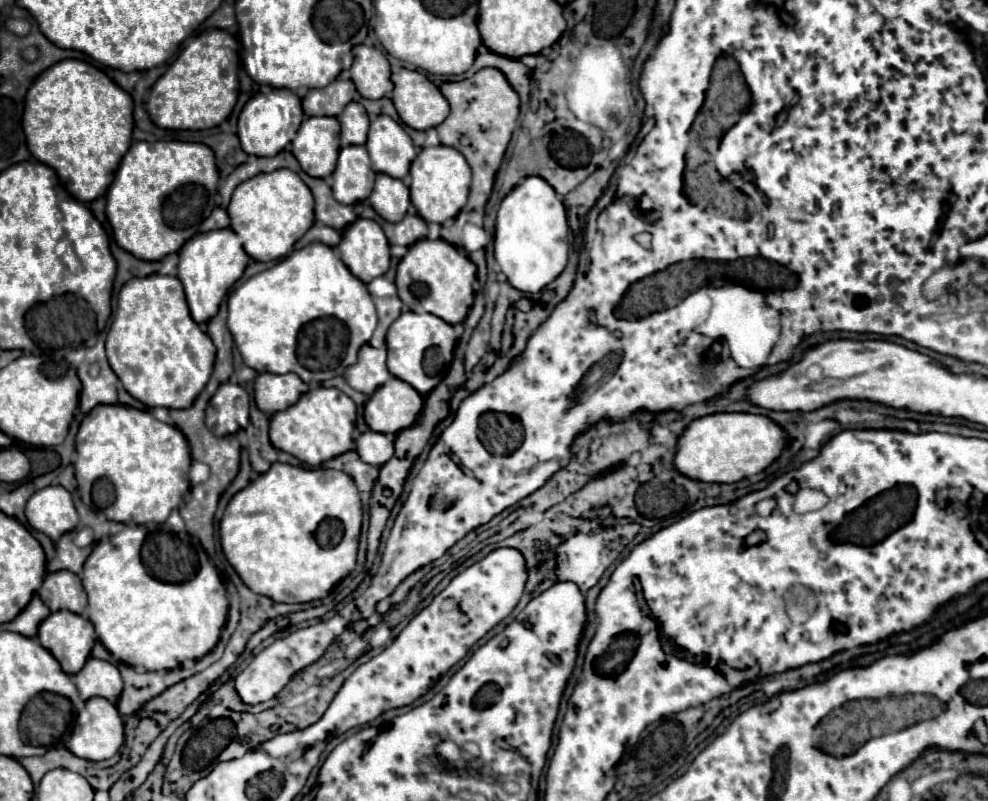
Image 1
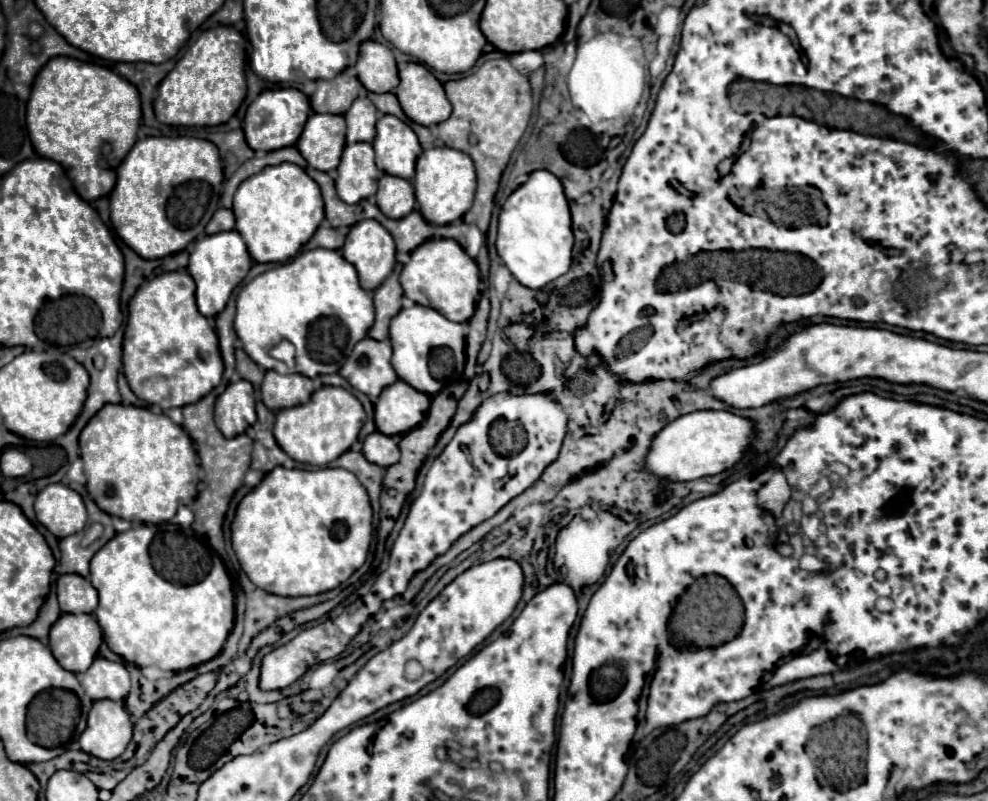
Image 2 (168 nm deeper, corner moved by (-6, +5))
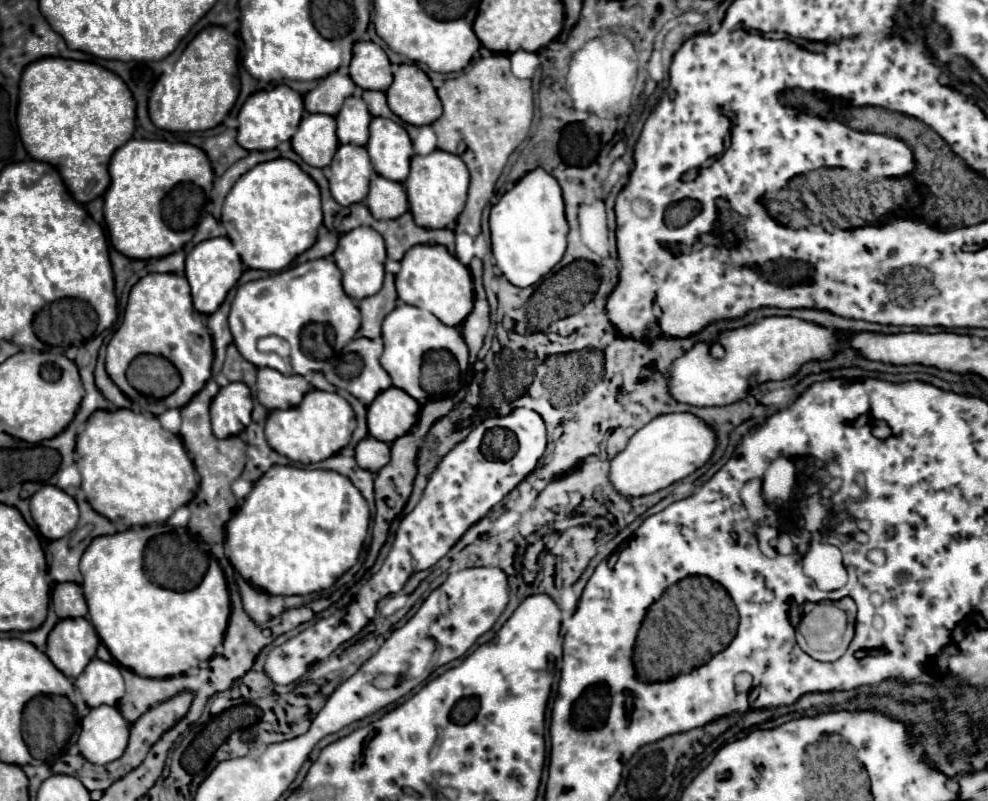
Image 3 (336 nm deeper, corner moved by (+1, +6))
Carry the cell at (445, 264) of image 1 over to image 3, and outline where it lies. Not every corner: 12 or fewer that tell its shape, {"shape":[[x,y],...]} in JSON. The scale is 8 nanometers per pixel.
{"shape":[[440,244],[406,252],[398,298],[458,326],[470,270]]}

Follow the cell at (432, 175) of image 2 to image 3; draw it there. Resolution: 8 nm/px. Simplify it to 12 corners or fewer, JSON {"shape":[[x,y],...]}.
{"shape":[[414,156],[406,192],[414,222],[446,228],[466,204],[460,156]]}

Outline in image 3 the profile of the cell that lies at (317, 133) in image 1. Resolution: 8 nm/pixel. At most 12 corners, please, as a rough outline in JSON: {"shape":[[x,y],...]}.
{"shape":[[304,114],[292,148],[328,166],[338,148],[334,116]]}

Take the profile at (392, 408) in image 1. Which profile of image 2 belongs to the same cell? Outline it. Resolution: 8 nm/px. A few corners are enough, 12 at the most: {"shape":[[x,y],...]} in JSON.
{"shape":[[405,381],[383,389],[375,425],[403,435],[427,415],[431,401]]}

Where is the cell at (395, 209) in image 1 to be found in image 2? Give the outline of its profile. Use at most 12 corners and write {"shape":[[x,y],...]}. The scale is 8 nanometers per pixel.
{"shape":[[383,175],[377,207],[389,219],[415,209],[413,185]]}

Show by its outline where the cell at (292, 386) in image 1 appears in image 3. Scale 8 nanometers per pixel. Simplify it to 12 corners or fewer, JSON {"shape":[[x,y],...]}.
{"shape":[[258,370],[258,402],[298,406],[312,386],[298,374]]}

